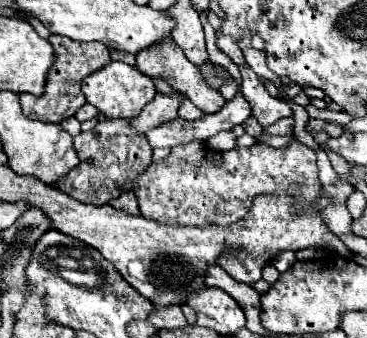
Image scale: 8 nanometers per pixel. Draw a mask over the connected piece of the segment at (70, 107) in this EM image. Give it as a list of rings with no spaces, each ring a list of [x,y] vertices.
[[[50,35],[48,39],[54,47],[56,53],[56,63],[52,65],[48,79],[46,79],[46,89],[40,97],[36,95],[28,95],[22,93],[20,95],[20,105],[26,117],[32,117],[36,121],[46,121],[46,123],[60,123],[68,117],[72,117],[84,103],[86,97],[80,89],[82,79],[90,73],[94,73],[94,69],[100,69],[102,65],[110,63],[110,55],[108,55],[108,47],[104,47],[102,43],[82,43],[82,41],[72,41],[68,37],[60,37],[60,35]]]

